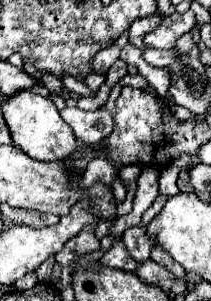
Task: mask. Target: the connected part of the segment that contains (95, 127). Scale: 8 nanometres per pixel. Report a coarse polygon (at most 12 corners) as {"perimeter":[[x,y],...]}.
{"perimeter":[[122,82],[112,86],[104,108],[64,108],[64,122],[78,140],[98,144],[114,124],[110,108]]}

